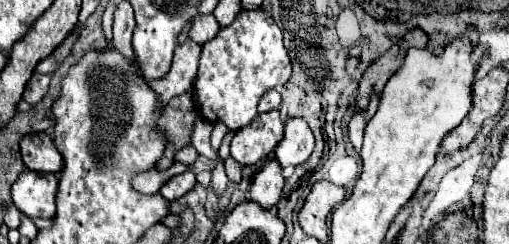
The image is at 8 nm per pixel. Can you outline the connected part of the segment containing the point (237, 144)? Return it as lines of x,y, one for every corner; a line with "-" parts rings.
276,109
276,111
262,113
248,127
244,127
244,129
240,129
240,131
234,133
234,139
230,143
230,155
240,165
252,165
252,163
268,157
274,151
274,147
280,143
282,135
284,135
284,121
280,119
280,111

